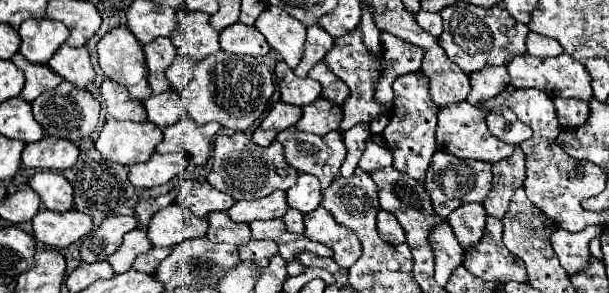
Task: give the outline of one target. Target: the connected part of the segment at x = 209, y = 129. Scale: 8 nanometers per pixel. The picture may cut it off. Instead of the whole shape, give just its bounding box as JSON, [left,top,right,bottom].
[157,116,221,166]

